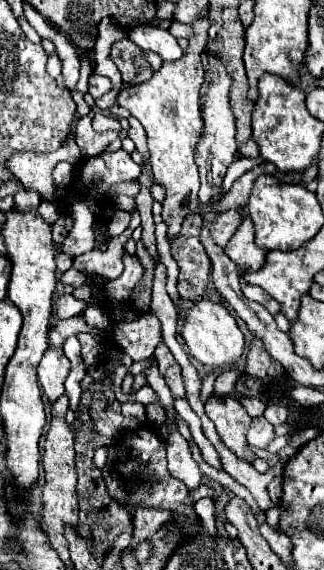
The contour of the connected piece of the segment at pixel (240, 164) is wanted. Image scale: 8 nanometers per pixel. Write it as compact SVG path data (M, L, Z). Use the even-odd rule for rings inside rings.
M259 156L255 159L242 157L241 159L234 160L229 166L226 176L223 181L223 192L226 194L232 187L235 180L241 177L244 173L251 170L255 166L264 162L264 159Z

